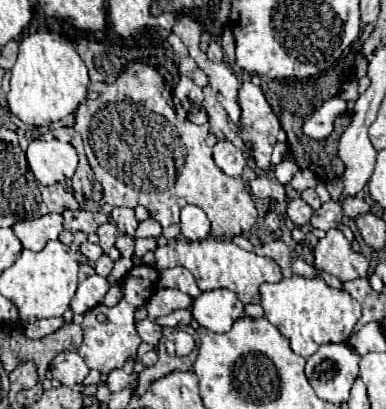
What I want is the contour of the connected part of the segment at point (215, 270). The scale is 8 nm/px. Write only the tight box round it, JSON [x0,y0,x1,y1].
[155,238,283,304]

